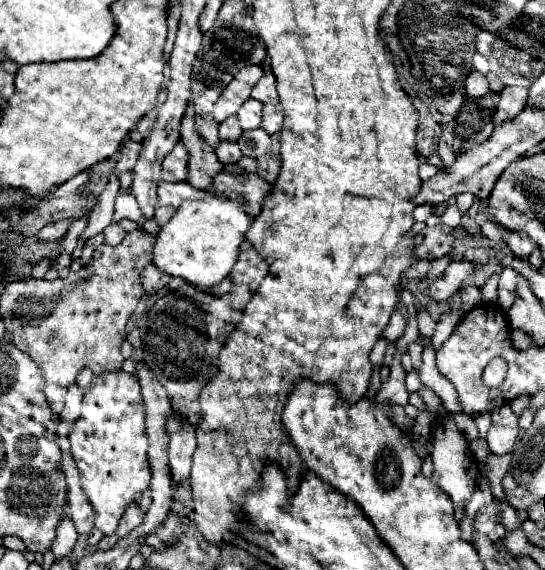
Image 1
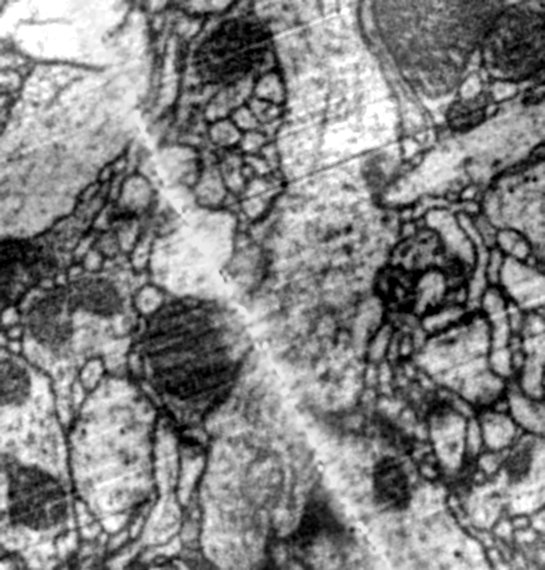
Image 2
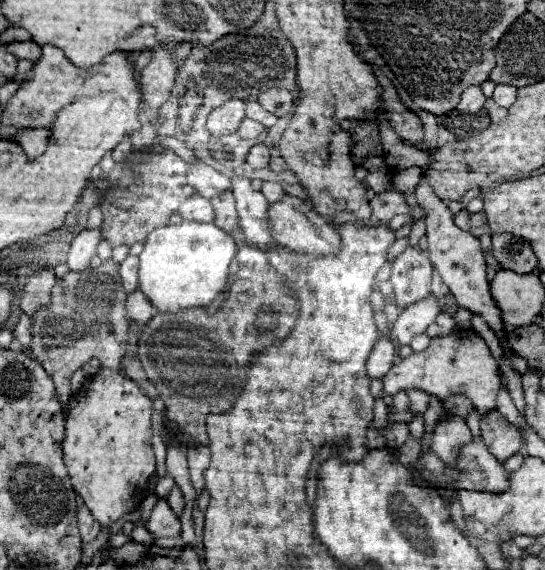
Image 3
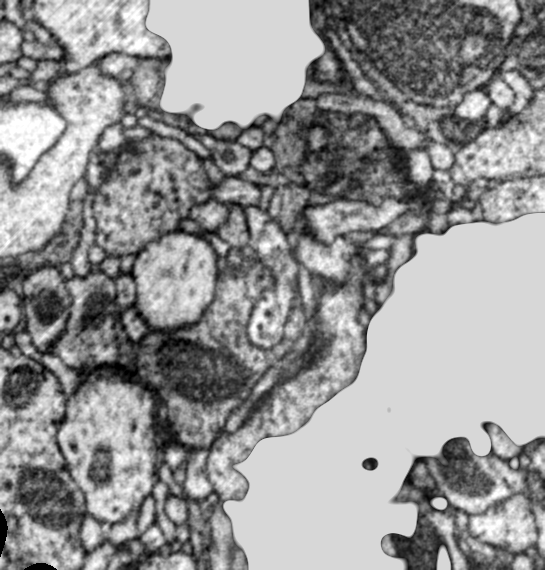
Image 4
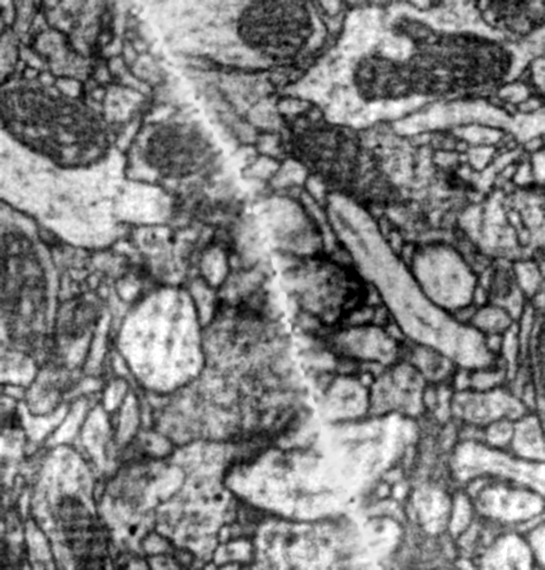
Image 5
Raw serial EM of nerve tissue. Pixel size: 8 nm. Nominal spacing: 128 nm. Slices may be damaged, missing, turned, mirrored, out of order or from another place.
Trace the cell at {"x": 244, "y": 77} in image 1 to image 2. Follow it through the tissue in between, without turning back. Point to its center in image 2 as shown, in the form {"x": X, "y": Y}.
{"x": 227, "y": 100}

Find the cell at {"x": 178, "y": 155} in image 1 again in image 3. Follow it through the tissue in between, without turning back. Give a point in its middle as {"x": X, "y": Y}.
{"x": 209, "y": 184}

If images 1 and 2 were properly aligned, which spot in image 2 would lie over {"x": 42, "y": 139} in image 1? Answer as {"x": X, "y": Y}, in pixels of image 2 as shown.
{"x": 46, "y": 146}

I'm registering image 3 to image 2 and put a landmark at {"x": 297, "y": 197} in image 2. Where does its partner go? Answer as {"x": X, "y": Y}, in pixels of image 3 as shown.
{"x": 301, "y": 204}

